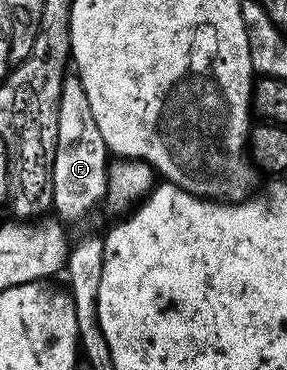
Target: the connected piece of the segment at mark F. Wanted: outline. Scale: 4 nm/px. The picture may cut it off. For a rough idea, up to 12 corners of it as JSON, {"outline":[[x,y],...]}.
{"outline":[[82,81],[61,86],[52,208],[81,219],[104,202],[109,150]]}

